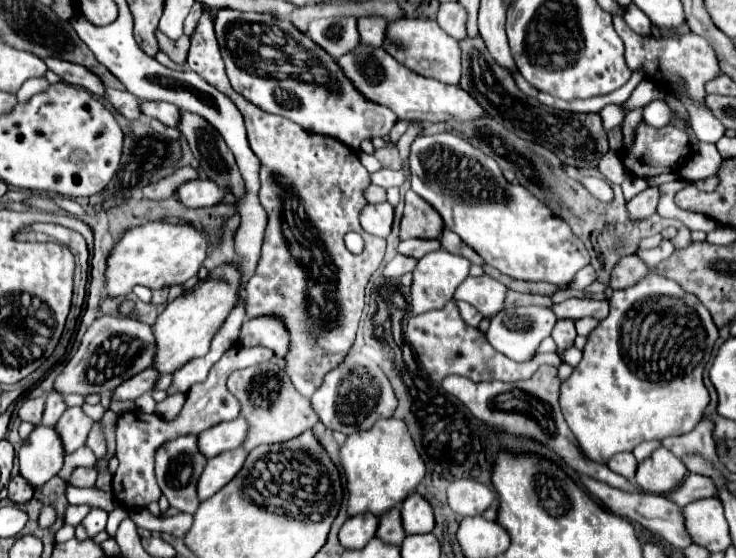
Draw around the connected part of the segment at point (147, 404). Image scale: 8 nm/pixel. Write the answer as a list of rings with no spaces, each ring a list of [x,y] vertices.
[[[143,393],[137,401],[135,401],[135,405],[137,405],[137,409],[141,409],[141,411],[145,411],[145,413],[155,413],[155,399],[151,397],[151,393]]]

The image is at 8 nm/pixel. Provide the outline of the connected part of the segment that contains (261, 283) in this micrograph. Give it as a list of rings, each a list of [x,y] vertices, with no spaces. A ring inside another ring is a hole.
[[[205,13],[191,35],[187,65],[213,87],[221,89],[221,93],[229,95],[245,117],[249,145],[261,161],[259,201],[269,215],[261,259],[245,289],[247,317],[261,313],[285,317],[293,341],[287,373],[295,389],[303,397],[311,397],[323,383],[323,377],[351,349],[365,305],[365,287],[383,261],[385,239],[369,235],[359,223],[359,215],[367,205],[363,193],[371,185],[369,173],[357,153],[341,141],[307,133],[297,123],[267,113],[241,97],[231,87],[213,21]],[[349,231],[361,233],[365,241],[361,255],[353,255],[345,247],[343,237]]]

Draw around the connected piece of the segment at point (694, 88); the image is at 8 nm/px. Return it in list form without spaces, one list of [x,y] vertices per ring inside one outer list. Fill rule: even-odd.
[[[613,17],[613,25],[615,25],[617,35],[625,43],[625,63],[631,71],[645,67],[647,77],[651,77],[651,73],[657,73],[657,69],[659,69],[661,77],[667,85],[669,83],[673,85],[681,77],[681,79],[685,79],[685,83],[689,87],[687,91],[693,99],[697,99],[697,101],[705,99],[705,83],[719,75],[719,65],[717,65],[717,57],[715,57],[711,45],[703,37],[699,37],[695,33],[675,33],[673,37],[661,37],[657,41],[655,37],[647,39],[647,37],[637,35],[635,31],[631,31],[631,27],[623,21],[623,17]]]

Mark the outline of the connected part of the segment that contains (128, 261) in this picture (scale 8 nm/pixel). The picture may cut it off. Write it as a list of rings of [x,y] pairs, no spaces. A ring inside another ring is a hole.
[[[153,221],[129,229],[113,247],[107,259],[107,285],[105,297],[125,297],[131,293],[133,285],[145,285],[149,289],[159,289],[163,285],[181,285],[197,275],[207,255],[209,239],[207,235],[191,223],[167,223]]]

